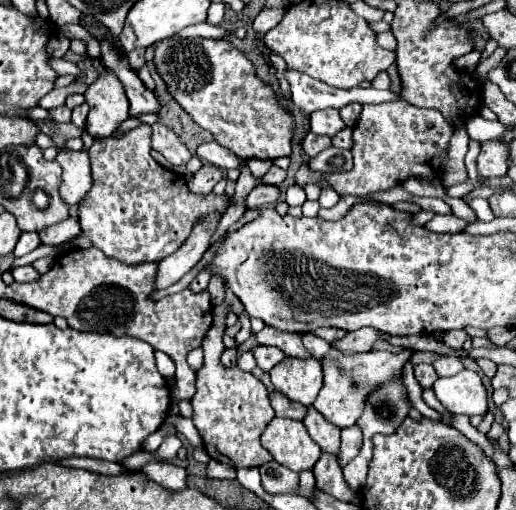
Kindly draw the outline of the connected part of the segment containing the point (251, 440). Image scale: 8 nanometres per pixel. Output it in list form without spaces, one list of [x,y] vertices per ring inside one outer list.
[[[227,302],[213,308],[213,326],[209,328],[203,340],[205,364],[197,372],[197,392],[191,398],[193,404],[193,422],[205,442],[205,450],[217,462],[223,462],[233,468],[259,468],[263,464],[273,462],[271,452],[261,446],[261,434],[267,424],[275,417],[275,412],[269,404],[267,388],[253,374],[243,372],[241,368],[225,368],[219,362],[223,352],[223,334],[225,320],[231,314],[231,306]]]

